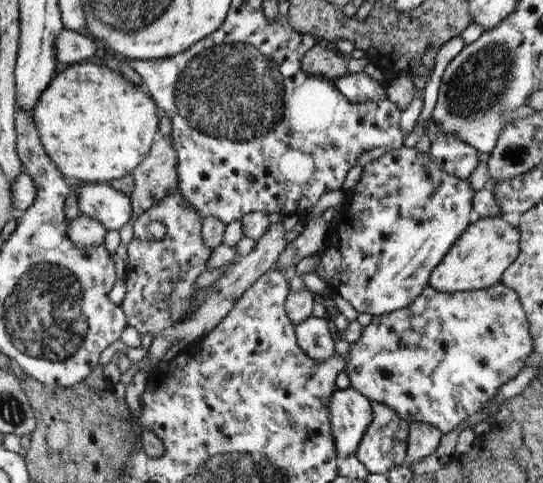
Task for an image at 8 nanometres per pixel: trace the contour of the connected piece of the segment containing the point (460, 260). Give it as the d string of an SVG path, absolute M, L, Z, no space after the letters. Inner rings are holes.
M502 216L476 218L468 226L465 239L453 247L453 251L445 254L445 263L433 272L433 279L429 278L428 285L441 293L454 291L473 291L485 289L500 283L507 269L516 261L520 254L520 230L503 220Z

